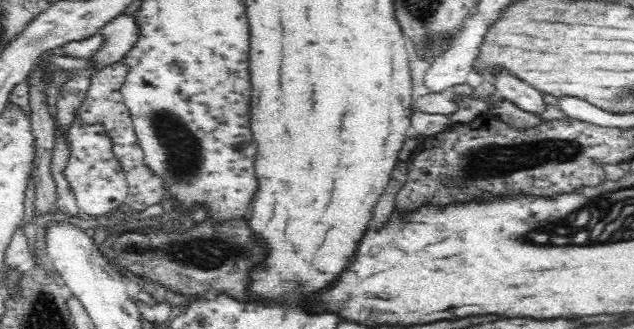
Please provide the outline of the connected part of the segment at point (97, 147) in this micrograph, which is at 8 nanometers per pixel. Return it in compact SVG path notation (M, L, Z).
M79 113L75 114L73 124L67 129L69 141L69 156L63 174L67 177L70 189L73 191L74 204L80 211L91 216L109 215L117 208L124 209L125 200L125 174L119 162L113 158L109 150L109 141L103 134L100 122L91 123L81 127Z

